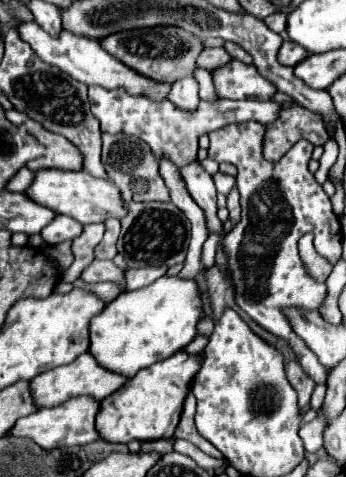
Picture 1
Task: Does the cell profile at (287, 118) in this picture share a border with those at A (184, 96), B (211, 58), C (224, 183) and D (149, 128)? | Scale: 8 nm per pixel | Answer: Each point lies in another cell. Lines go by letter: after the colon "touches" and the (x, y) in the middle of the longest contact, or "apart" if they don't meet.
A: apart
B: apart
C: apart
D: touches (277, 113)

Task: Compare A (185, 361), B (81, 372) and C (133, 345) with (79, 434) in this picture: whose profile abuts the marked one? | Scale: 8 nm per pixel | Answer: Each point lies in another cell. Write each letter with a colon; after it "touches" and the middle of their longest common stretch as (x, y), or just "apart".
A: touches (95, 420)
B: touches (70, 398)
C: apart

